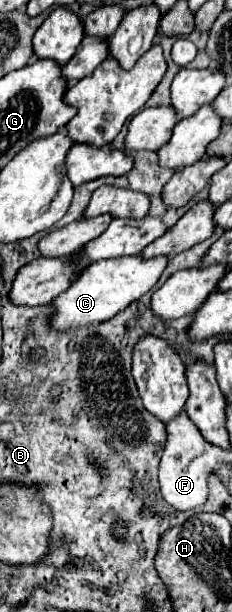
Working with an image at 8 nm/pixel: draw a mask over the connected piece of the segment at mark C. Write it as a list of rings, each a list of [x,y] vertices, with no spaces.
[[[140,254],[94,262],[72,282],[72,286],[64,294],[60,294],[52,302],[52,306],[56,308],[56,314],[50,318],[50,324],[58,330],[100,324],[112,318],[122,308],[126,308],[128,304],[132,304],[134,300],[138,300],[140,296],[144,296],[160,280],[166,266],[168,266],[168,256],[142,258]]]

